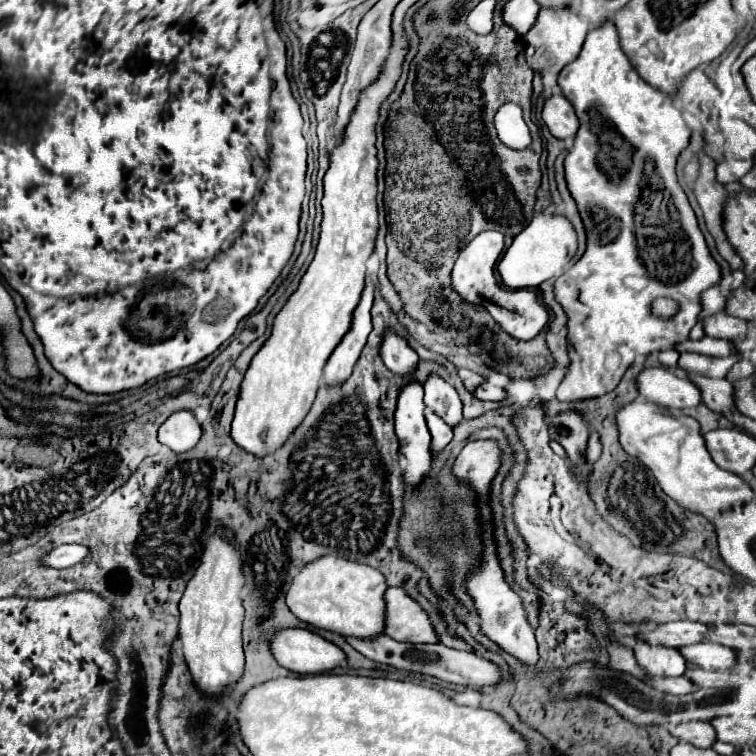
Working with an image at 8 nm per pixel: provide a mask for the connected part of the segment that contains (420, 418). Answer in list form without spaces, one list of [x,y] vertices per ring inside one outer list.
[[[413,380],[409,384],[405,384],[401,390],[399,390],[399,396],[397,396],[397,410],[395,410],[395,432],[397,432],[397,438],[401,442],[401,452],[405,456],[405,472],[407,472],[407,488],[413,488],[417,486],[425,474],[429,472],[431,468],[431,454],[429,454],[429,428],[425,424],[425,416],[423,416],[423,410],[425,410],[425,404],[423,404],[423,386],[421,382]]]

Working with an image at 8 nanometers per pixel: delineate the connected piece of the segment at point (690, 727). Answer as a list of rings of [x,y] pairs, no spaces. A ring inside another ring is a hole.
[[[689,720],[689,722],[679,722],[671,726],[669,730],[675,738],[681,742],[689,742],[697,748],[711,748],[715,742],[715,730],[711,728],[709,722],[699,722],[699,720]]]

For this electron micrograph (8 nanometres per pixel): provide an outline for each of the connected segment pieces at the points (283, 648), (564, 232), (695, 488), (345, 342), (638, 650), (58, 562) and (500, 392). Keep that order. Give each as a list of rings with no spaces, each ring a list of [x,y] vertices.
[[[283,628],[269,640],[275,660],[295,674],[329,672],[345,660],[341,648],[307,628]]]
[[[535,212],[531,224],[515,236],[509,250],[503,254],[499,262],[501,282],[511,288],[537,288],[541,282],[557,276],[577,252],[577,236],[571,228],[571,222],[563,216],[545,216],[543,212]]]
[[[643,398],[625,404],[615,418],[623,450],[639,458],[653,472],[663,492],[673,500],[679,500],[683,508],[713,518],[717,512],[755,498],[751,486],[741,476],[721,470],[713,462],[711,454],[705,448],[701,426],[695,418],[685,414],[671,416],[663,412],[661,406],[651,404]]]
[[[367,280],[361,300],[357,304],[357,308],[353,310],[353,320],[351,320],[351,328],[347,332],[347,336],[343,336],[343,340],[337,344],[337,348],[333,350],[331,358],[327,360],[325,368],[323,368],[323,382],[325,384],[341,384],[347,380],[347,376],[351,374],[351,368],[355,366],[367,336],[371,332],[371,306],[373,306],[373,282]]]
[[[639,640],[639,644],[635,644],[635,656],[639,660],[639,666],[647,668],[649,676],[679,676],[687,668],[679,648],[651,646],[645,640]]]
[[[63,544],[63,546],[57,546],[49,552],[45,552],[41,558],[41,564],[51,566],[51,568],[67,568],[71,564],[83,562],[87,558],[87,554],[89,554],[87,548],[81,544]]]
[[[489,382],[477,386],[473,394],[475,394],[475,398],[479,398],[479,400],[503,400],[503,398],[505,398],[505,390],[503,390],[503,388],[497,388],[497,386],[489,384]]]

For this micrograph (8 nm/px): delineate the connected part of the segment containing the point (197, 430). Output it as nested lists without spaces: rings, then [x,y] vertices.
[[[179,410],[173,412],[159,428],[159,442],[175,450],[177,454],[191,450],[201,438],[201,426],[193,412]]]

